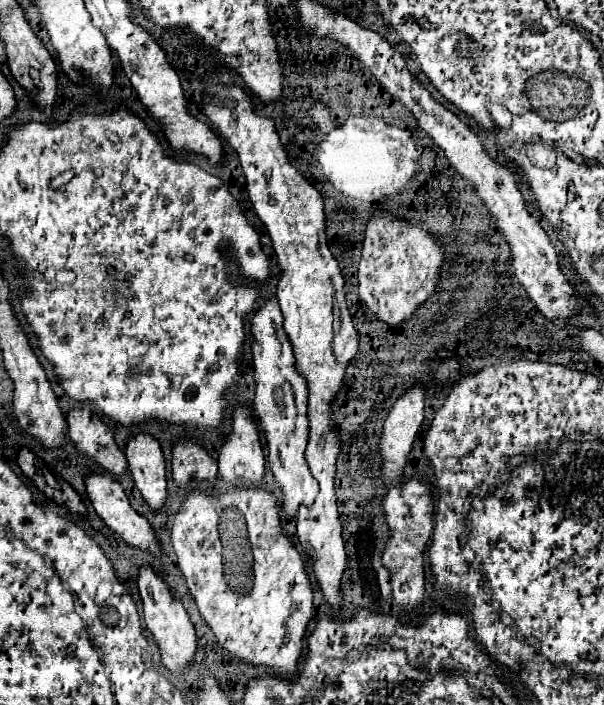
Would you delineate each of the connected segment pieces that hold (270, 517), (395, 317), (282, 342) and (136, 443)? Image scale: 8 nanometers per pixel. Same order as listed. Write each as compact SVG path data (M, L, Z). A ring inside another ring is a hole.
M235 489L223 499L191 493L175 517L171 543L199 613L213 629L217 641L233 657L249 665L259 665L273 673L295 673L303 651L305 629L313 613L313 591L301 555L281 531L277 499L263 489Z
M375 213L365 231L363 257L357 271L359 297L379 319L395 327L409 319L433 295L439 267L441 249L427 231L401 223L391 215Z
M273 297L267 301L251 319L253 331L253 365L255 365L255 413L261 419L261 427L265 429L267 449L269 449L269 467L277 485L281 487L281 511L287 517L295 517L299 507L311 507L319 485L311 475L305 461L305 447L309 441L309 419L307 419L307 379L299 375L295 367L293 347L283 331L283 315L279 311L279 303Z
M137 435L127 441L127 463L135 485L139 487L145 503L159 511L167 501L167 469L159 441L151 435Z

